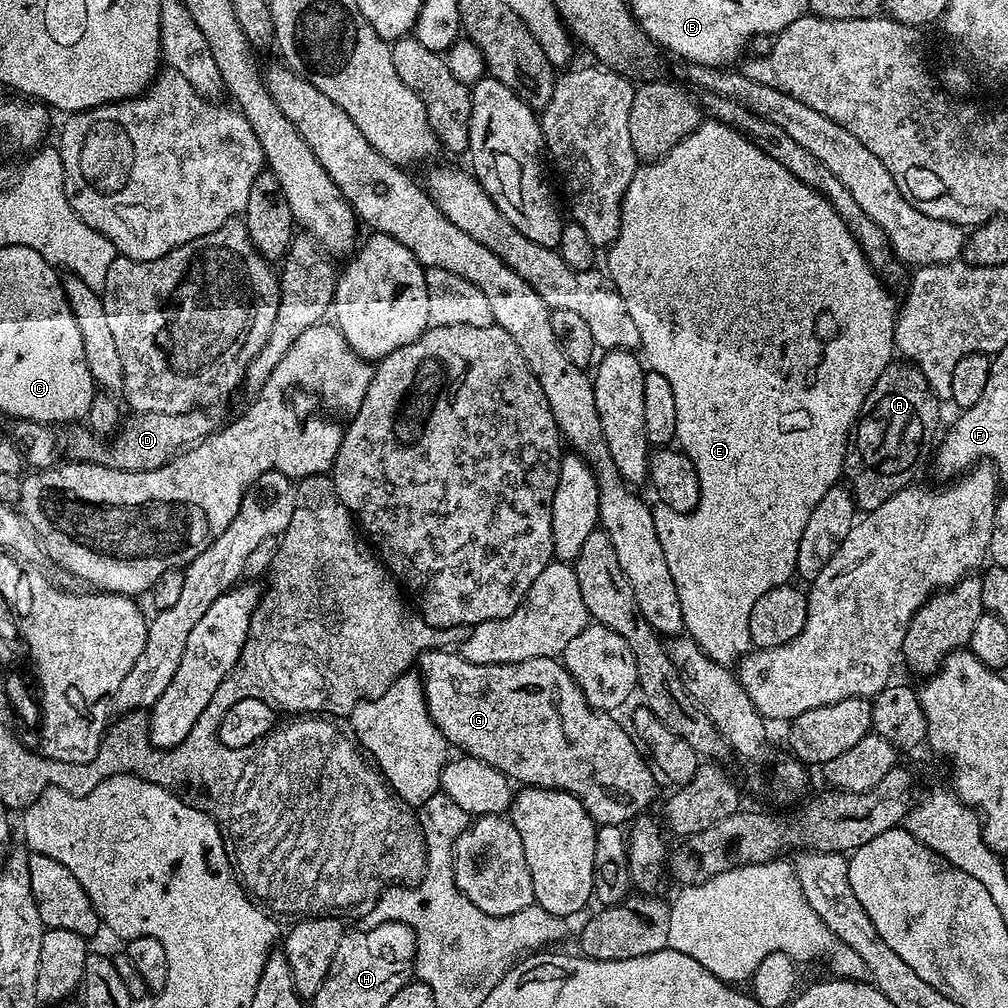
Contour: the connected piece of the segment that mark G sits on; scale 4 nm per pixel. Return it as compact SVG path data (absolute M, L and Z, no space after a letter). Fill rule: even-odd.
M437 650L426 652L420 657L418 672L422 677L424 701L428 704L430 718L437 724L438 730L445 736L448 744L453 749L461 748L459 751L463 755L473 756L476 760L481 760L490 766L494 766L494 770L498 770L503 776L508 777L509 781L515 782L517 785L531 786L533 788L553 788L554 790L574 794L574 798L578 798L582 802L582 806L596 821L597 825L627 825L651 806L652 799L656 796L656 780L658 781L658 776L653 765L646 759L645 753L638 747L633 733L625 725L624 729L615 720L617 718L615 715L602 712L599 708L592 708L586 702L582 690L574 682L572 675L564 669L563 663L559 659L543 656L542 658L523 660L517 664L475 664L469 660L463 660L459 651Z

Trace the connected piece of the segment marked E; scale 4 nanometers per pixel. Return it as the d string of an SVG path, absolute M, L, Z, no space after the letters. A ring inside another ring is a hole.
M711 118L705 119L688 137L682 138L672 150L660 159L637 167L634 178L630 182L622 202L620 237L612 243L611 248L607 249L606 256L608 256L607 275L612 277L618 294L622 294L622 302L626 302L626 310L630 310L630 318L634 318L634 326L638 326L640 348L642 349L642 356L646 361L647 367L651 371L662 374L662 378L666 378L666 382L670 382L670 390L674 390L674 414L676 415L675 443L678 445L679 451L688 457L689 462L692 463L693 470L696 471L698 476L700 497L698 498L698 506L694 511L679 512L678 510L670 510L670 506L662 503L657 503L652 508L654 530L658 530L658 542L662 542L662 550L666 554L666 562L670 565L670 574L674 577L674 586L678 588L678 602L682 604L684 632L691 636L694 642L698 642L698 646L702 646L702 650L714 662L725 666L732 666L739 661L741 656L748 655L753 647L750 638L749 621L754 602L757 602L758 598L762 597L762 594L772 587L787 584L797 575L796 559L798 558L798 546L802 539L802 532L806 527L806 522L809 521L814 506L817 506L818 502L822 501L822 496L832 486L837 485L837 482L841 479L844 470L844 451L848 445L848 438L852 435L852 426L862 410L862 402L866 402L866 394L870 394L872 387L884 376L886 368L889 364L893 363L898 304L897 301L896 304L892 301L891 294L884 289L883 282L876 277L879 276L877 269L873 268L867 258L864 257L864 252L860 248L859 242L852 237L852 232L846 226L846 222L842 222L842 218L836 213L834 206L830 206L827 198L820 195L819 192L815 192L810 186L806 186L798 178L794 178L794 174L790 174L790 170L786 170L786 166L774 162L774 158L770 158L770 154L762 151L756 143L743 136L737 128L732 127L731 124L721 124L720 121Z

